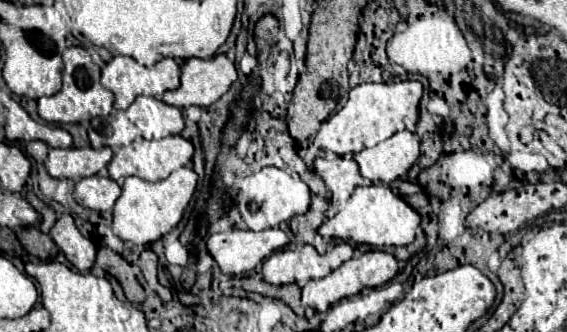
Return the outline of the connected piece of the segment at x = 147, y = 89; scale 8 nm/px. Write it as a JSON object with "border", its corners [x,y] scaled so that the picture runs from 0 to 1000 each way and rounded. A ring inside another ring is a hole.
{"border":[[[203,169],[199,181],[192,181],[182,199],[182,229],[178,229],[178,253],[196,271],[203,283],[203,325],[206,331],[220,331],[224,319],[235,313],[235,301],[242,289],[273,289],[280,295],[287,277],[295,271],[309,271],[316,265],[316,193],[305,175],[287,175],[280,181],[270,205],[256,205],[249,193],[242,193],[235,175],[224,169]]]}

